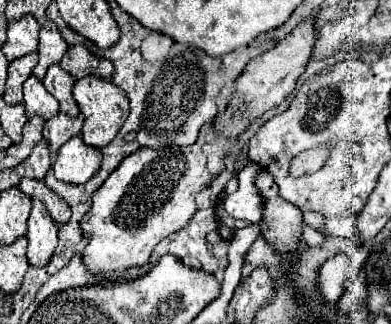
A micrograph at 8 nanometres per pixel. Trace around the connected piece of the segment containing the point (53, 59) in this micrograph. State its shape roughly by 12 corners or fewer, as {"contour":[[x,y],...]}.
{"contour":[[45,17],[39,31],[39,63],[33,75],[43,79],[69,45],[57,25]]}

